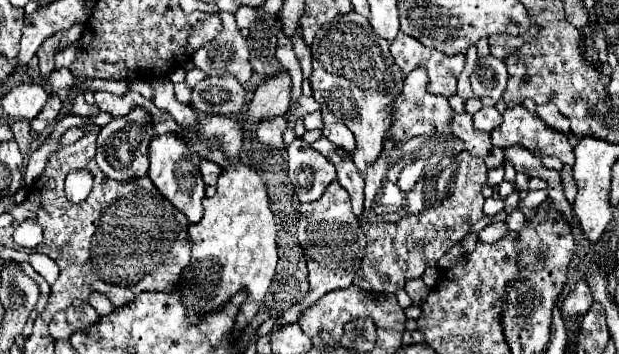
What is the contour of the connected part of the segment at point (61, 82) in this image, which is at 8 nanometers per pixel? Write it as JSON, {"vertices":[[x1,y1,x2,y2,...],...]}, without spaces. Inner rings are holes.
{"vertices":[[55,69,55,71,51,71,51,75,49,75,49,79,45,79,45,83,49,83,51,87,53,87,53,91,55,91,55,95,61,99,61,101,69,101,69,91,71,91,71,87,75,85,75,81,73,81,73,75,71,75,71,71,67,71,67,69]]}

